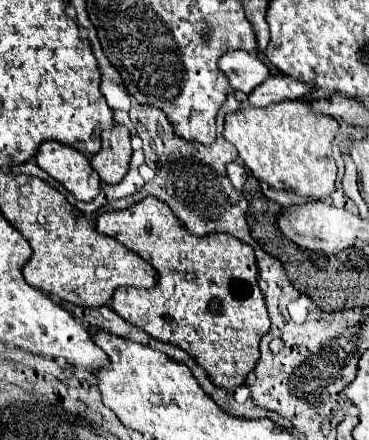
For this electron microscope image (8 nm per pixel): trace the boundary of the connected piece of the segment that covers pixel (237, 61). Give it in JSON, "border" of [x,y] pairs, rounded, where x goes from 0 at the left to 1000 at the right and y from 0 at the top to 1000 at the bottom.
{"border":[[[618,118],[596,132],[596,155],[612,164],[623,195],[661,214],[678,214],[688,195],[705,195],[726,173],[732,159],[721,145],[699,136],[688,118]]]}

